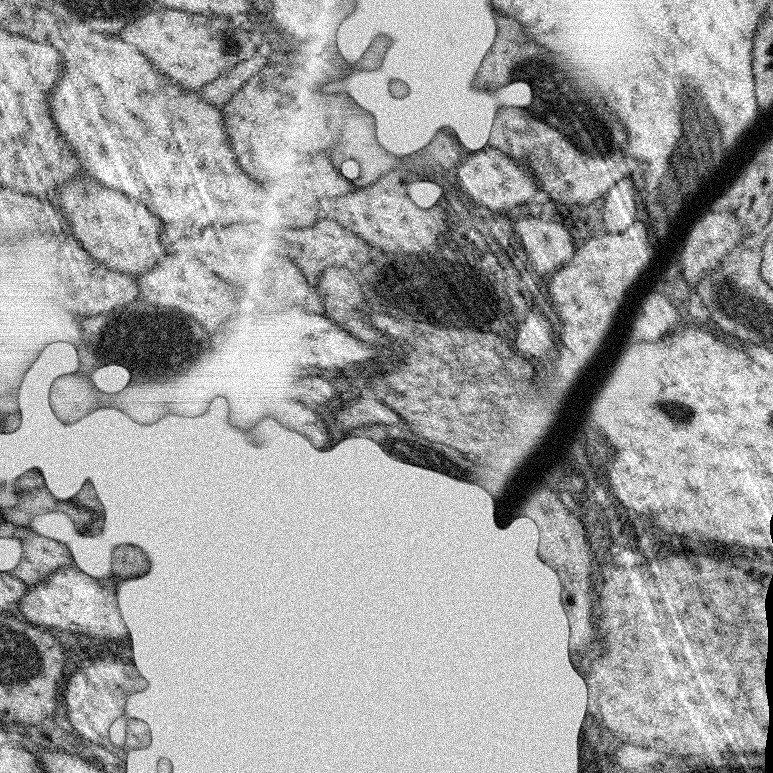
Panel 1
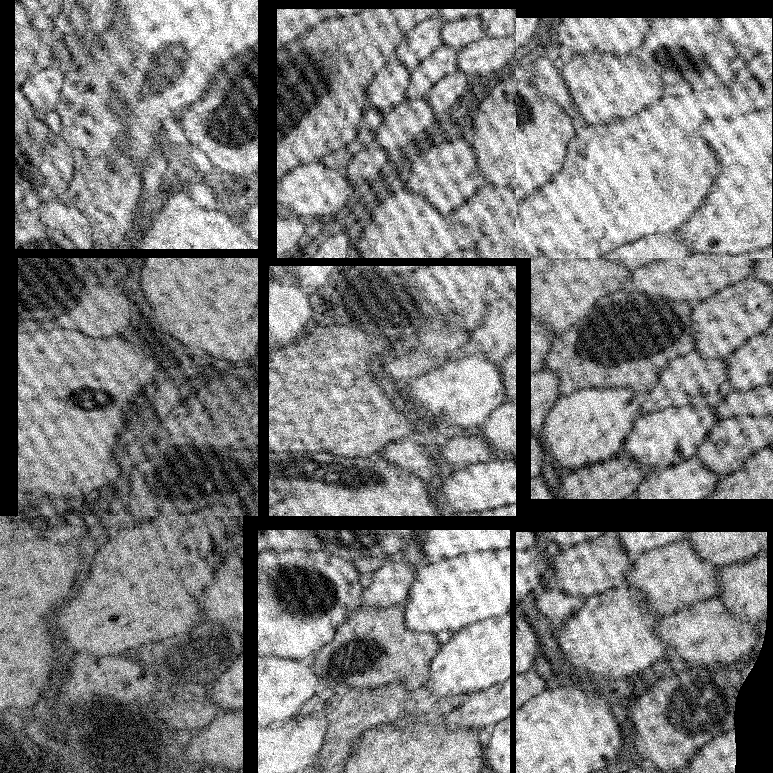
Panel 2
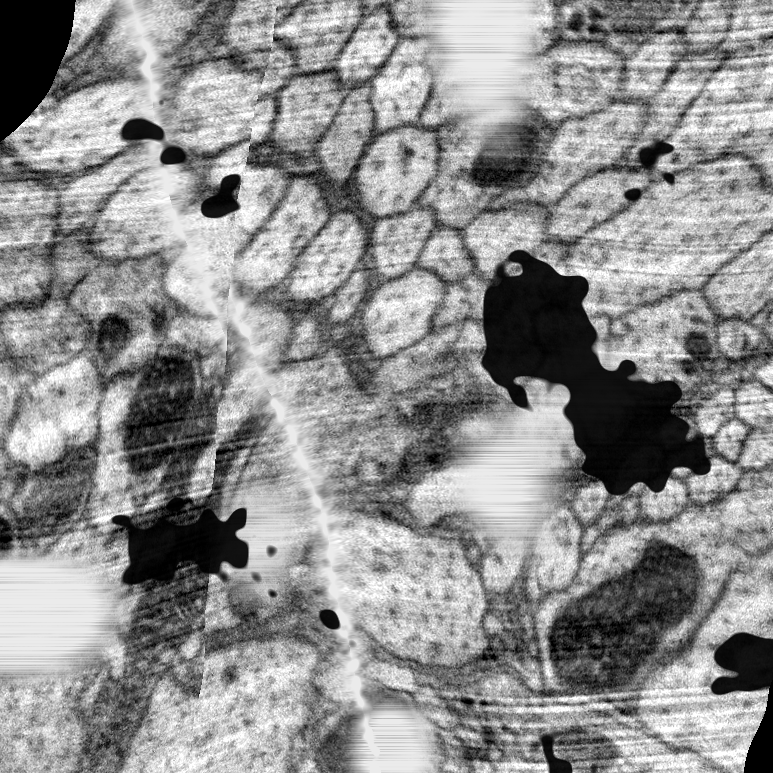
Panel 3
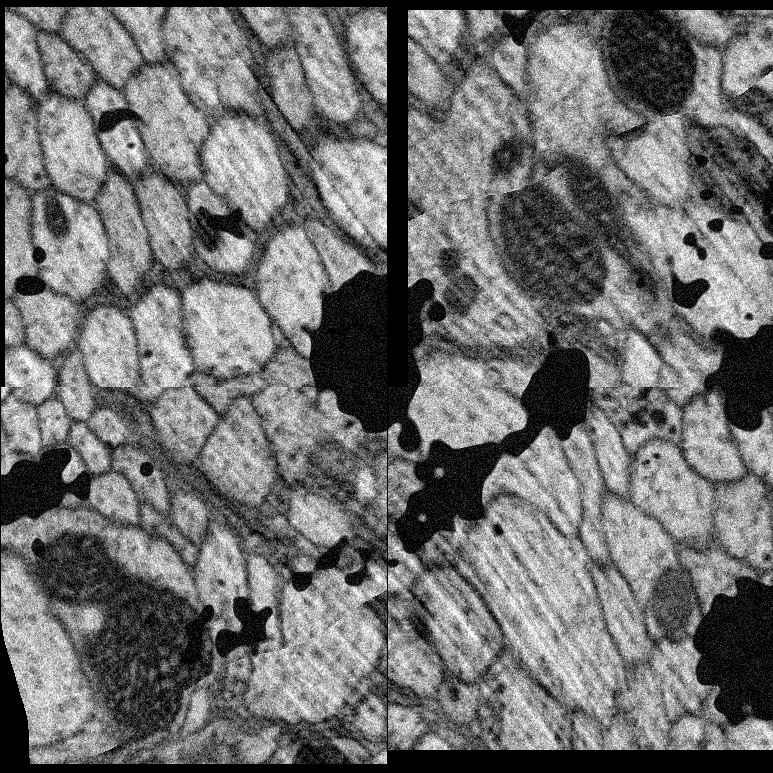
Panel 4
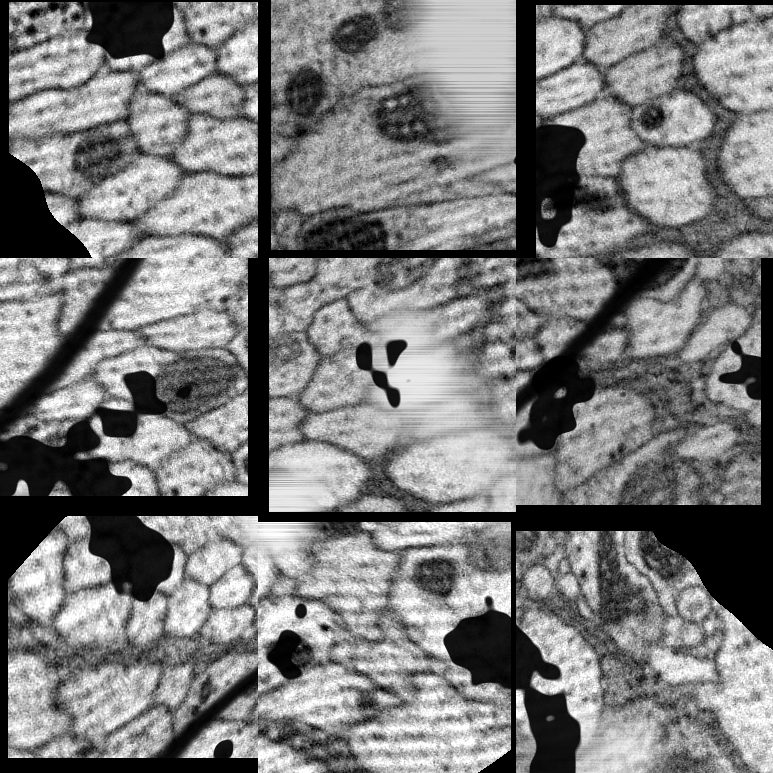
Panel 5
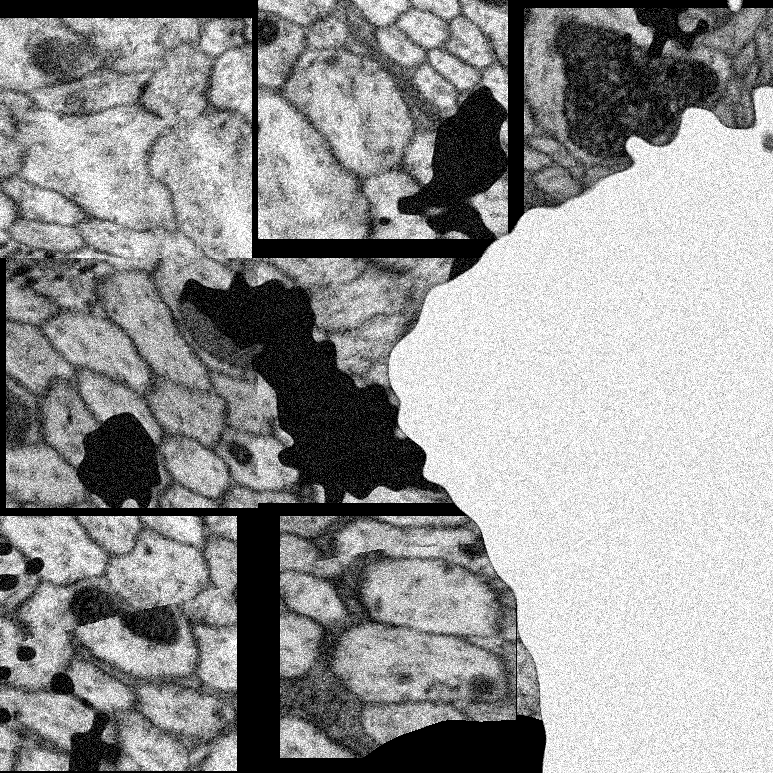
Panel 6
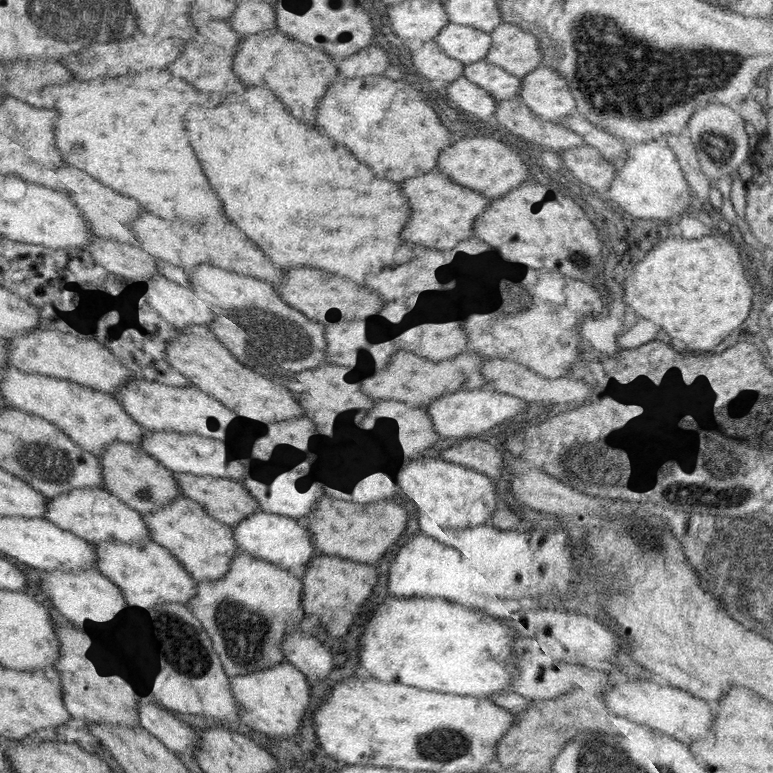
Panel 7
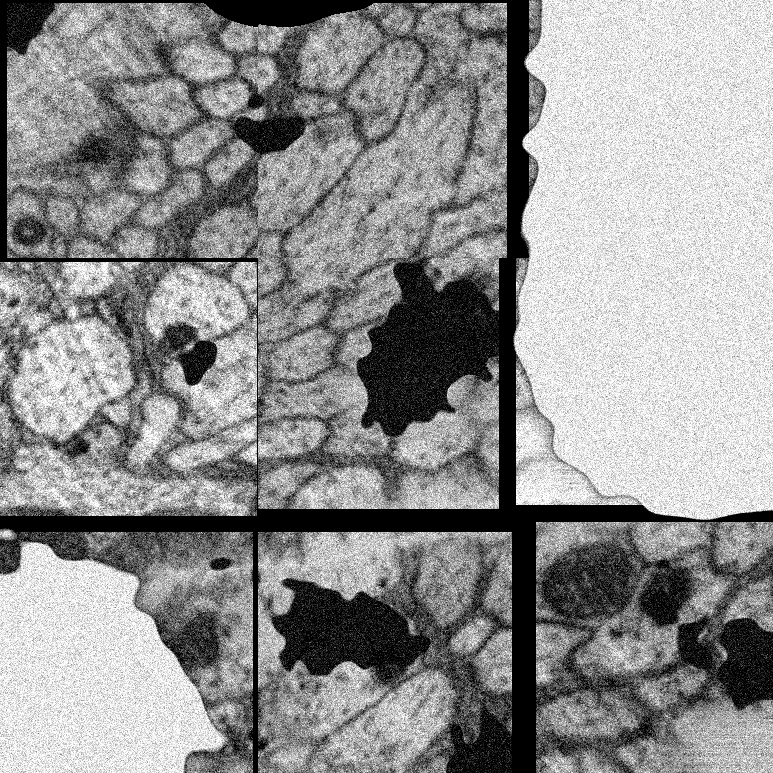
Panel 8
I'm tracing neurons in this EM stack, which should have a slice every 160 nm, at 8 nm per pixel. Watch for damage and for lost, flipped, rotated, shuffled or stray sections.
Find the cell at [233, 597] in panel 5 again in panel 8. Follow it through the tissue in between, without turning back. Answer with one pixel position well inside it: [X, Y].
[222, 101]

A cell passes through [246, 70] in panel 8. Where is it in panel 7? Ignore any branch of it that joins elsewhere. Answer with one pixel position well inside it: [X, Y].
[419, 20]

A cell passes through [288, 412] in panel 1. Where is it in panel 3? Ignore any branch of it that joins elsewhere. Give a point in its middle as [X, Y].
[323, 266]

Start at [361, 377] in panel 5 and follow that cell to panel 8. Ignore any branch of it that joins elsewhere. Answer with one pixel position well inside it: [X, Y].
[322, 396]

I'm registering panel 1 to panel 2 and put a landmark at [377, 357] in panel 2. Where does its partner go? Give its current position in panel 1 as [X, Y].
[454, 350]

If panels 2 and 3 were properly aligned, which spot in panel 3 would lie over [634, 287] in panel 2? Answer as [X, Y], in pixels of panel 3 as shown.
[566, 162]

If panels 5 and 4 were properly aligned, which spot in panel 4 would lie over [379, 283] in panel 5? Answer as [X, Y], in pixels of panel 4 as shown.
[326, 434]

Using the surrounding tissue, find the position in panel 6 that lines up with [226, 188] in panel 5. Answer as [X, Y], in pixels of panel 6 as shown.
[50, 530]

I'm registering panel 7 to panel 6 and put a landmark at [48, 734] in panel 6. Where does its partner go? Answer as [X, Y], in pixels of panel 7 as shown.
[95, 748]

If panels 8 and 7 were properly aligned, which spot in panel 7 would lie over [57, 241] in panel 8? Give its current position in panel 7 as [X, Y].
[699, 153]

